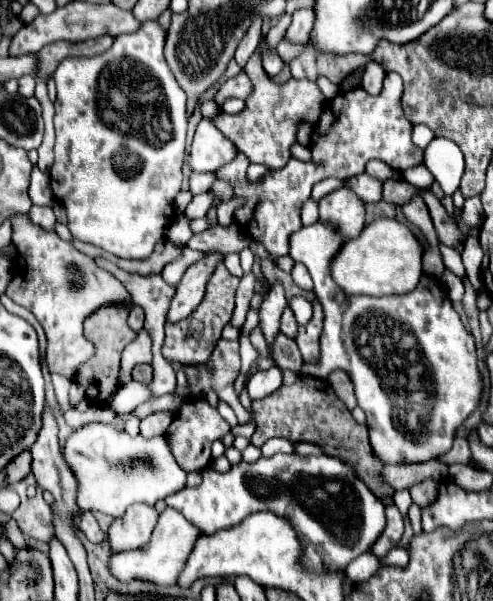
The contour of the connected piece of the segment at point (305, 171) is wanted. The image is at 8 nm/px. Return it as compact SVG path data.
M394 72L386 74L384 88L378 96L370 96L364 88L340 92L332 98L320 114L318 124L312 130L310 152L312 160L302 162L294 156L282 170L268 170L256 182L248 180L248 158L238 152L236 160L216 170L218 180L226 180L234 188L234 198L242 198L244 206L234 210L234 218L270 254L288 254L288 236L296 232L300 222L300 208L310 198L310 190L316 182L326 178L348 178L364 172L368 160L376 158L386 162L394 170L406 170L422 164L424 152L412 142L412 124L402 110L402 80Z

